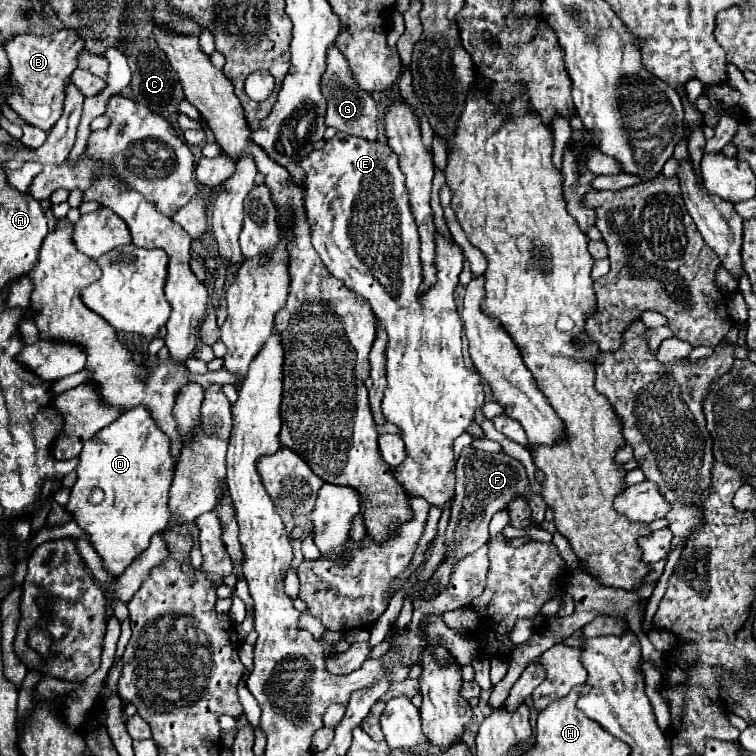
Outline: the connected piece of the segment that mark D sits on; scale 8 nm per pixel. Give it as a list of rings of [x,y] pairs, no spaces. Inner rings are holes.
[[[143,405],[123,411],[119,419],[103,427],[103,431],[95,433],[95,437],[83,445],[79,453],[77,481],[71,487],[69,503],[65,507],[67,511],[73,513],[77,525],[89,533],[91,545],[103,557],[103,565],[109,573],[121,575],[123,569],[149,547],[151,537],[167,529],[167,519],[169,519],[167,503],[169,503],[169,489],[173,475],[175,475],[175,459],[171,455],[171,439],[167,439],[167,435],[157,427],[155,419],[151,417],[151,411]],[[95,489],[103,491],[101,501],[91,501]]]

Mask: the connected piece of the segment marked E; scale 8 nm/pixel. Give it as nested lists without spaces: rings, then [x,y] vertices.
[[[337,135],[329,139],[325,147],[307,155],[307,159],[303,159],[299,165],[305,171],[305,209],[315,251],[333,277],[341,279],[347,289],[359,293],[371,303],[377,325],[383,327],[389,337],[385,351],[389,385],[385,389],[381,409],[387,421],[401,429],[407,449],[407,459],[393,469],[393,475],[409,495],[421,495],[431,505],[443,507],[443,503],[453,497],[455,487],[455,475],[451,473],[453,441],[467,431],[467,427],[473,423],[475,411],[485,403],[481,375],[475,369],[467,369],[463,363],[463,325],[453,299],[453,291],[459,283],[459,273],[465,263],[463,249],[451,237],[435,231],[437,281],[431,285],[431,289],[421,293],[419,287],[423,285],[423,275],[419,259],[419,233],[409,211],[407,187],[399,167],[399,157],[389,149],[387,143],[367,141],[355,135]]]

